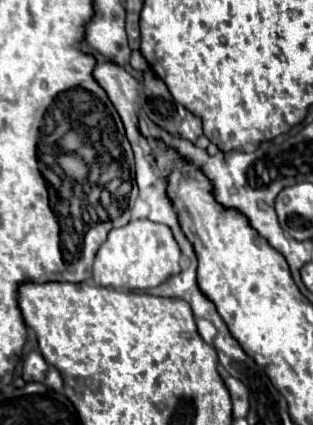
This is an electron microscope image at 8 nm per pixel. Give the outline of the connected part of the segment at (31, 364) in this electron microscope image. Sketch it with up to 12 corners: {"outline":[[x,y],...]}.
{"outline":[[40,352],[24,358],[24,382],[44,382],[48,364]]}

